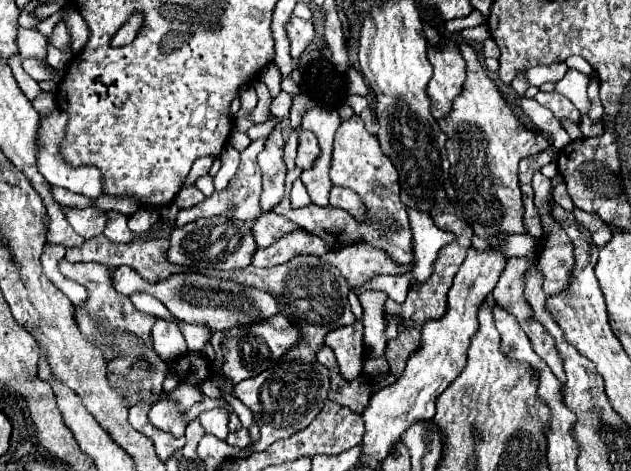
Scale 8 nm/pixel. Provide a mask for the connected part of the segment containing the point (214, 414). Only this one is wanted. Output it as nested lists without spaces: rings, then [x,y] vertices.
[[[216,408],[216,410],[208,410],[208,412],[202,412],[198,416],[200,424],[204,426],[206,434],[214,434],[216,438],[220,440],[226,440],[228,436],[228,410],[226,408]]]

